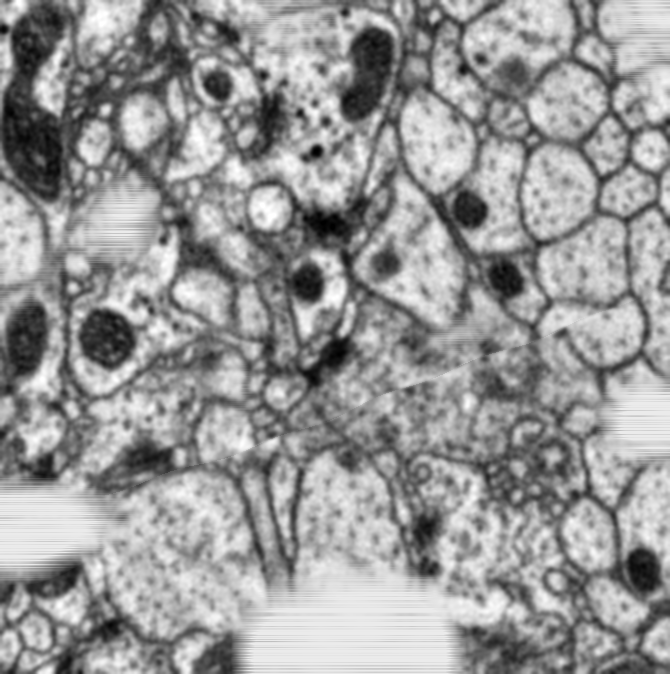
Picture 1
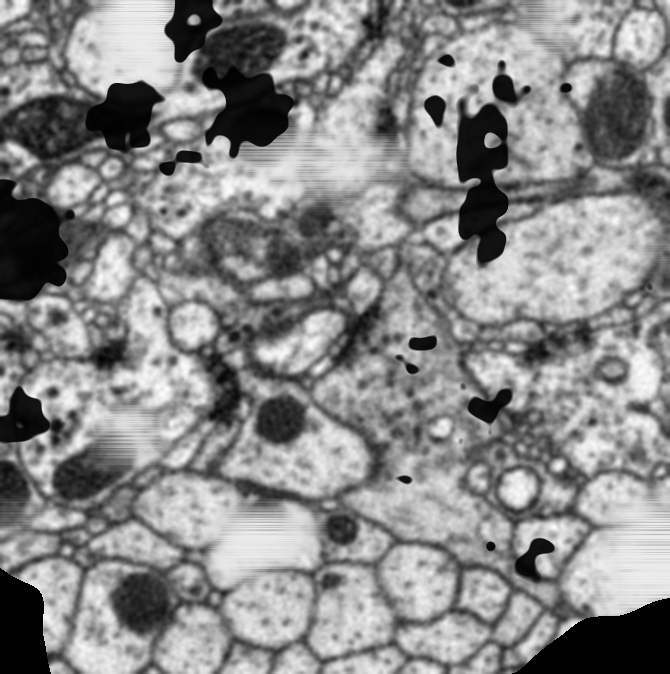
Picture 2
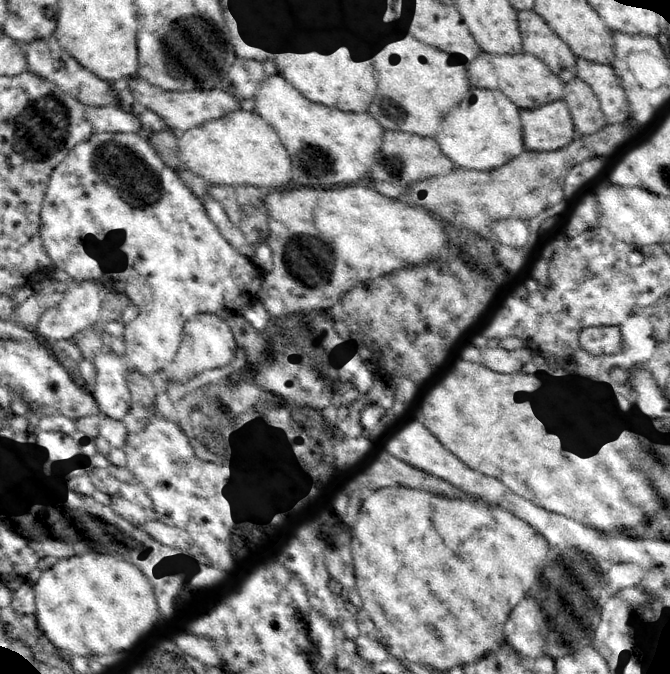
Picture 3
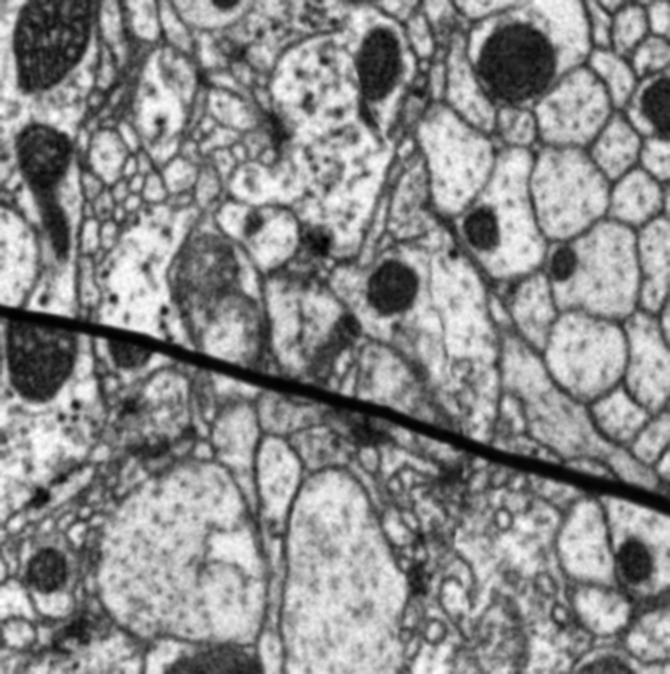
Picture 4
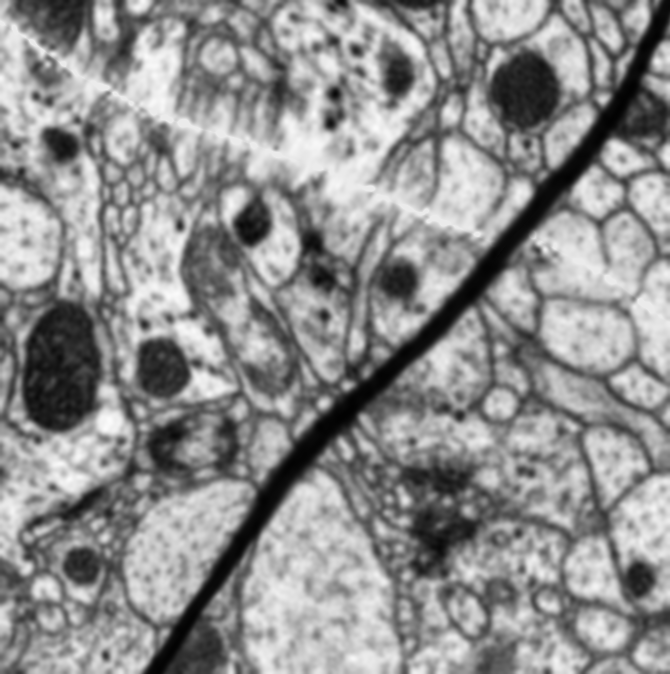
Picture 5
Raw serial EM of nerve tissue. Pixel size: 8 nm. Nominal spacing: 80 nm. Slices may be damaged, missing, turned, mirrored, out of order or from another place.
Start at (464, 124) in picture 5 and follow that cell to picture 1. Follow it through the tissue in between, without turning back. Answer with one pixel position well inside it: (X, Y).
(450, 79)

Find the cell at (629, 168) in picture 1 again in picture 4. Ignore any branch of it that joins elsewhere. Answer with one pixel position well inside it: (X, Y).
(636, 198)

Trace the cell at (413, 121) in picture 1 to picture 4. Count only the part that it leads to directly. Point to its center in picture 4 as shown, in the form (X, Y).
(460, 161)

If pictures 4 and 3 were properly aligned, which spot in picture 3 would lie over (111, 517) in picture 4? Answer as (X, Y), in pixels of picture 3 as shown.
(369, 611)

